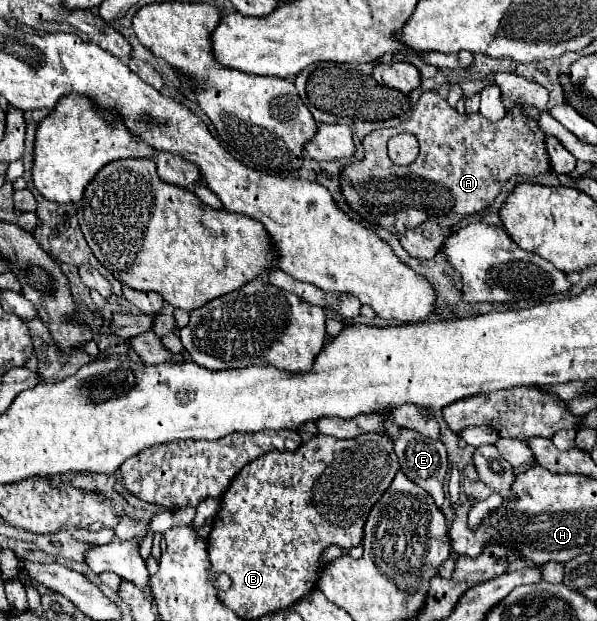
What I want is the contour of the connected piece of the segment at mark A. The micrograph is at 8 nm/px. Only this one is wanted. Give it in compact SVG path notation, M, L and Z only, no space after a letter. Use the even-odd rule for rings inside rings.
M427 91L421 95L409 121L391 129L377 129L369 133L363 139L363 147L363 161L347 165L341 173L343 195L347 203L361 215L361 219L395 233L403 249L417 259L433 259L443 247L445 237L449 237L453 225L467 215L485 211L513 175L543 175L551 167L545 149L545 133L539 129L535 119L521 111L519 105L509 109L503 119L491 123L481 113L459 115L457 109L451 107L437 91ZM403 131L415 133L419 141L419 157L411 163L411 167L397 167L387 155L387 141Z

